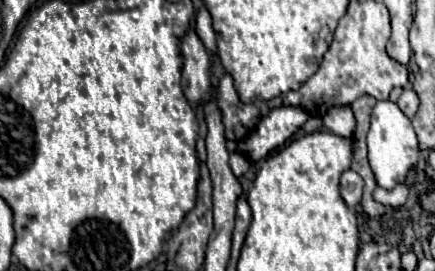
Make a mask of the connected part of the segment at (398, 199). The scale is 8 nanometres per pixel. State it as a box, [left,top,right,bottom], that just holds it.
[373,184,409,208]

